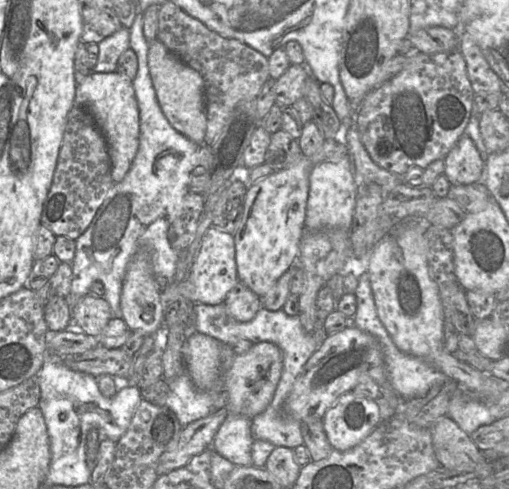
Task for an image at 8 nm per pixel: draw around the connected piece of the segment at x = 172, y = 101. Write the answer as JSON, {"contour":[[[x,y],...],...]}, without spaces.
{"contour":[[[158,39],[149,43],[148,68],[158,103],[170,125],[197,145],[204,145],[207,117],[204,80]]]}

